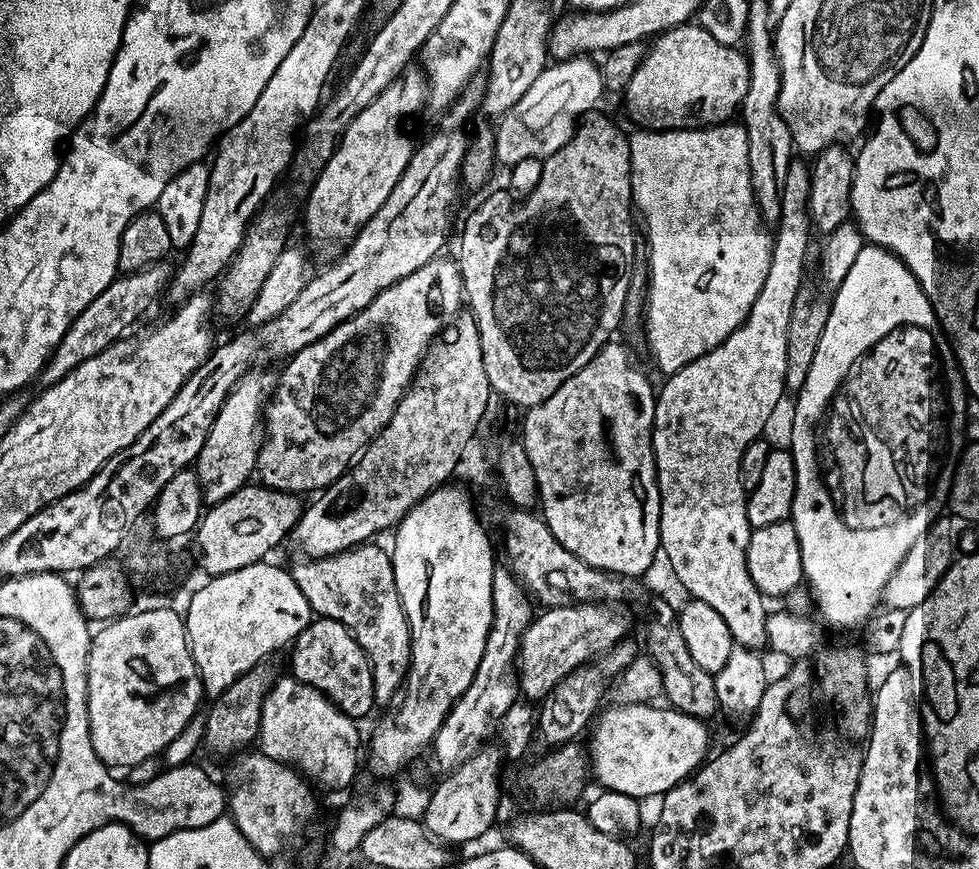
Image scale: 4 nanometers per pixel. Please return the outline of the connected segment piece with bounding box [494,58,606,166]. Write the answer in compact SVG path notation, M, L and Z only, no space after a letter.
M573 58L549 63L548 67L542 70L542 74L538 74L538 79L530 86L530 90L526 90L526 94L522 94L522 98L518 98L518 102L514 102L514 106L510 106L510 110L506 110L504 115L499 117L497 124L500 125L495 125L494 128L497 165L511 166L522 162L522 158L531 156L535 160L544 160L558 150L562 150L566 142L570 142L570 138L576 133L578 121L584 113L593 111L599 105L596 103L599 102L600 95L605 95L606 92L600 64L592 60L595 59Z

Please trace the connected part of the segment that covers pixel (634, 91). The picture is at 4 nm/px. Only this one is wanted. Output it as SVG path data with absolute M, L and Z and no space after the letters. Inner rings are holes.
M696 22L669 28L651 44L622 93L624 108L636 126L676 132L679 128L727 124L737 115L750 86L748 57L739 47L718 42Z

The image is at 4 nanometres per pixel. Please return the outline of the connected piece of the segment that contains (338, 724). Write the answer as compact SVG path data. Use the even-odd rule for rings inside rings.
M290 674L285 676L277 677L264 696L258 737L259 749L265 756L295 768L313 783L320 782L330 788L348 787L356 776L358 752L360 750L361 753L362 750L357 721L341 711L323 692Z

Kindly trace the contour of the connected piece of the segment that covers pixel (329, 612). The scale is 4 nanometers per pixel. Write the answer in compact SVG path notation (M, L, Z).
M365 542L321 560L304 558L299 562L291 565L290 571L294 582L298 582L298 590L306 594L313 613L342 622L350 630L372 667L377 701L391 701L401 691L412 662L412 632L398 598L391 555L385 549L383 552L376 542Z

